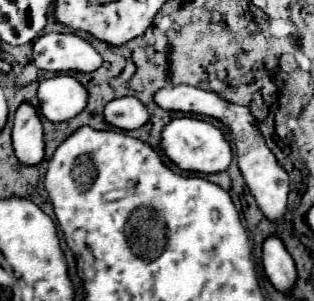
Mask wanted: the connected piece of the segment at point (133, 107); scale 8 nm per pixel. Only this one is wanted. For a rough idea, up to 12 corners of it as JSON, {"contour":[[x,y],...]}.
{"contour":[[135,97],[105,105],[105,123],[131,131],[149,121]]}

